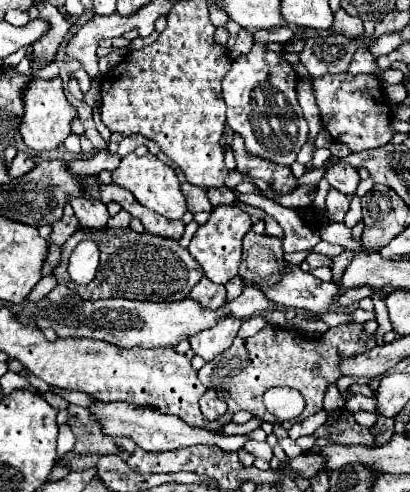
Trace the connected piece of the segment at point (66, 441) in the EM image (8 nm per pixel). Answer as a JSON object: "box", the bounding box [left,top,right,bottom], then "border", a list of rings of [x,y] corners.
{"box":[58,425,76,455],"border":[[[60,425],[60,435],[58,435],[58,453],[64,455],[66,451],[72,451],[76,441],[76,435],[72,433],[70,425]]]}

